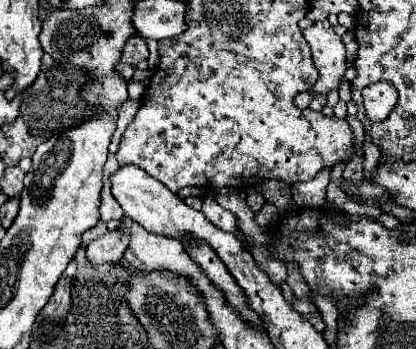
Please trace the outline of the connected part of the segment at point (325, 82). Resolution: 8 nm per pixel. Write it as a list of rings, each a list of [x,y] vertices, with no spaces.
[[[327,19],[315,21],[311,27],[303,29],[303,35],[311,47],[315,67],[319,69],[319,81],[313,85],[311,91],[305,91],[295,97],[295,105],[299,109],[307,109],[313,93],[329,93],[331,89],[339,87],[343,73],[347,69],[345,59],[345,45],[339,35],[335,35],[331,23]]]

